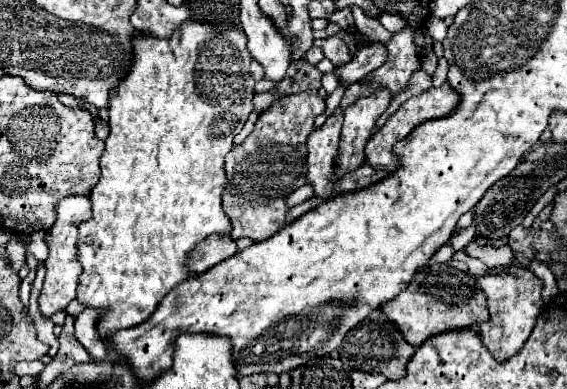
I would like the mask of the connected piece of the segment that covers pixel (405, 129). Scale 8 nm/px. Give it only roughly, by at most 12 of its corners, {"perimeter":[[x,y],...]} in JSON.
{"perimeter":[[443,83],[407,99],[371,135],[365,163],[397,169],[393,145],[419,123],[449,115],[459,95]]}

